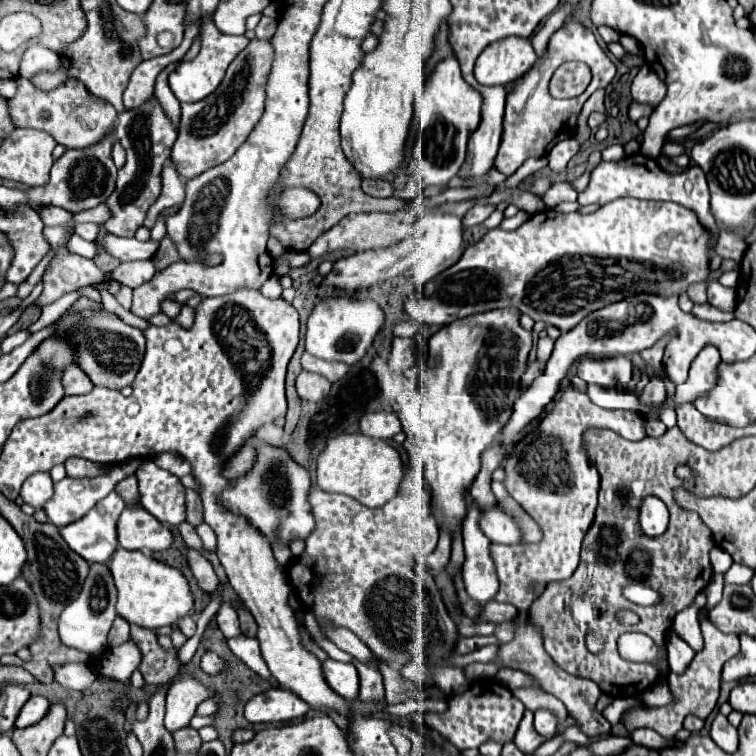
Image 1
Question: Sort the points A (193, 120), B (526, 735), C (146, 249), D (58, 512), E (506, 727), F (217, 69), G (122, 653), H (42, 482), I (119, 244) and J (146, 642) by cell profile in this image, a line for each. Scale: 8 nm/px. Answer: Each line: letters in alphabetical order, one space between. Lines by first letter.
A
B
C I
D
E
F
G
H
J

